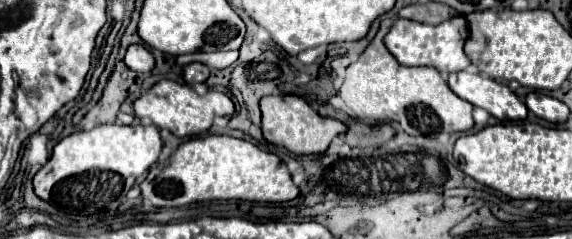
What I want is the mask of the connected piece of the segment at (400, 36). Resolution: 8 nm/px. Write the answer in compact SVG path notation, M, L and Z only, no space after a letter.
M454 16L454 18L444 20L442 24L436 24L436 26L398 18L390 26L388 34L384 36L384 46L400 64L404 64L404 66L432 66L446 78L450 72L470 68L470 60L464 54L466 38L468 38L468 24L466 24L464 16Z

